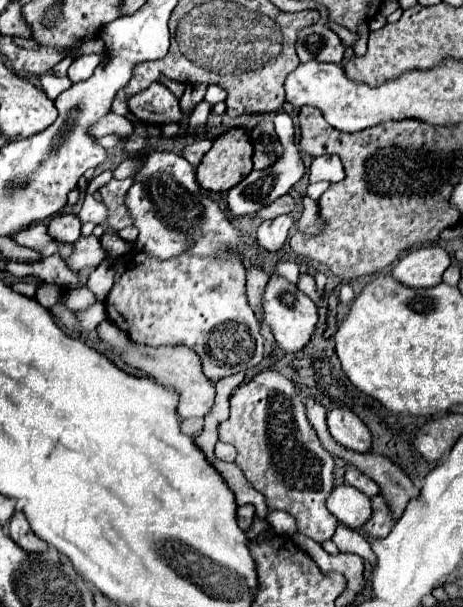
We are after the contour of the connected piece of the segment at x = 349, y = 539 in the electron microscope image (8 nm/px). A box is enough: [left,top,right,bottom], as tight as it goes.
[333,525,377,565]

